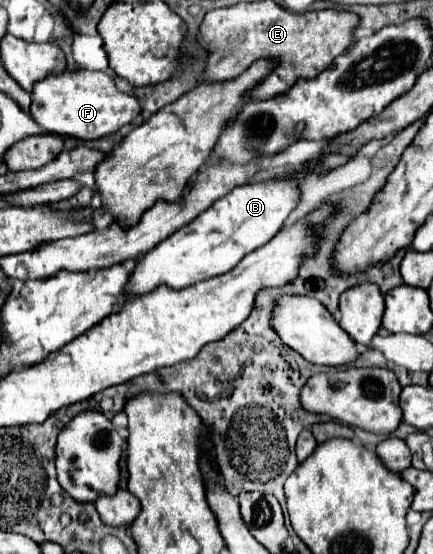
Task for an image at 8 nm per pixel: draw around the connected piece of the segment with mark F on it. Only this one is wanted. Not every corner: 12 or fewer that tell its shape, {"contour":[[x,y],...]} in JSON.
{"contour":[[62,72],[34,86],[48,134],[96,140],[140,114],[106,72]]}

